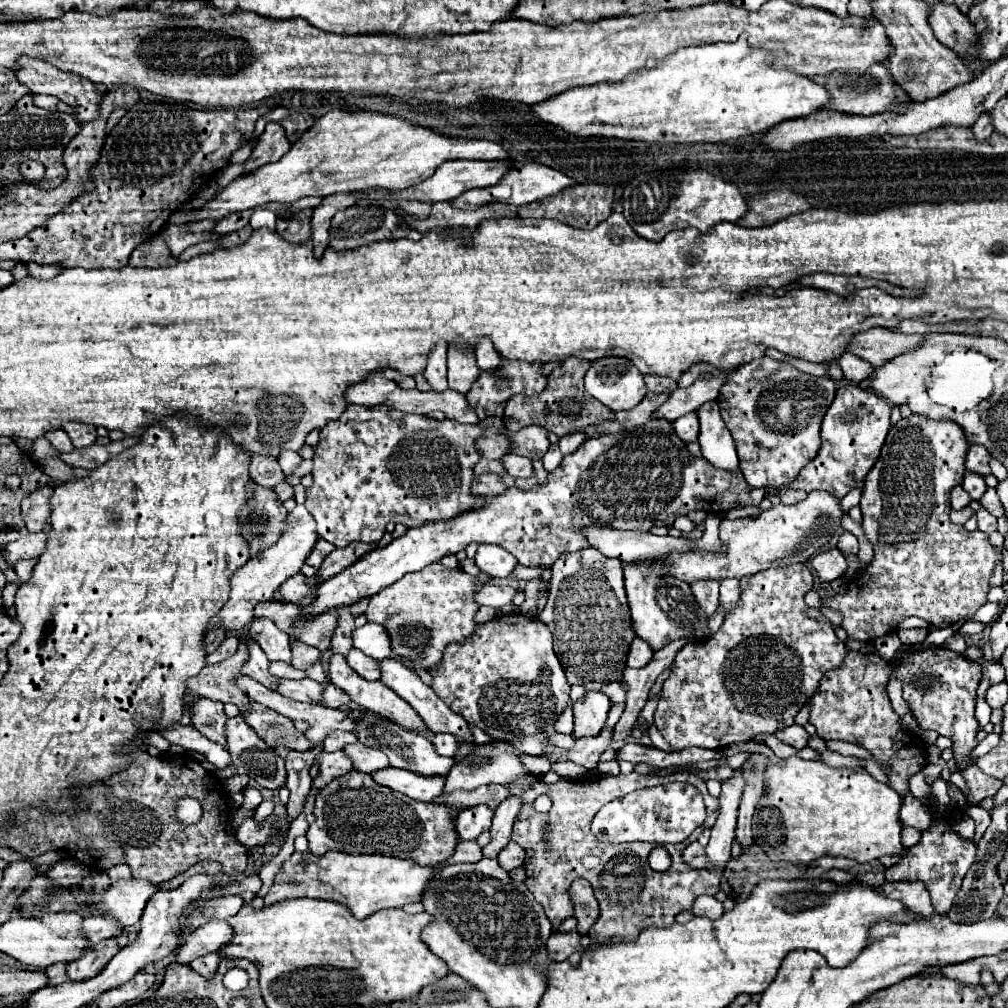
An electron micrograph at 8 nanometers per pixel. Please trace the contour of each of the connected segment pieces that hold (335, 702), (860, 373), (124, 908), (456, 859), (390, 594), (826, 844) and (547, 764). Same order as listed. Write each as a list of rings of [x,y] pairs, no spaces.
[[[327,683],[325,685],[325,691],[323,691],[323,695],[321,695],[321,705],[323,707],[343,707],[343,705],[347,705],[351,699],[349,699],[349,695],[343,691],[343,689],[339,689],[339,687],[335,687],[333,683]]]
[[[843,353],[843,355],[837,359],[837,363],[839,363],[839,367],[843,369],[843,375],[845,375],[849,381],[855,381],[855,383],[867,379],[867,377],[873,373],[873,365],[867,363],[867,361],[863,361],[863,359],[859,359],[859,357],[855,357],[853,353]]]
[[[95,873],[93,877],[95,903],[101,911],[117,917],[125,927],[131,927],[143,915],[143,909],[159,885],[141,879],[109,881],[105,873]]]
[[[457,841],[455,845],[455,855],[449,857],[449,863],[475,863],[483,859],[481,847],[477,841]]]
[[[441,563],[427,565],[421,571],[407,573],[381,593],[369,597],[365,617],[369,623],[379,623],[387,629],[393,653],[407,657],[413,667],[429,671],[441,663],[443,651],[449,643],[463,643],[477,633],[479,623],[475,621],[475,615],[479,605],[475,601],[475,593],[477,585],[485,585],[489,579],[491,577],[487,573],[473,577],[461,569],[447,569]]]
[[[765,745],[749,751],[761,751],[771,759],[765,771],[767,789],[753,817],[753,841],[765,849],[771,861],[809,865],[829,855],[867,863],[883,855],[907,853],[907,847],[901,843],[901,797],[867,771],[851,773],[853,769],[833,769],[823,761],[805,761],[799,757],[779,759]]]
[[[519,751],[515,753],[517,753],[519,757],[521,757],[521,760],[523,761],[527,769],[529,769],[530,773],[535,776],[543,776],[551,769],[551,762],[544,757],[530,756]]]

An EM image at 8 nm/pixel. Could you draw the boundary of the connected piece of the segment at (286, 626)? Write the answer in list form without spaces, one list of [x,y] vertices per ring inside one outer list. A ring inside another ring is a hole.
[[[261,601],[255,605],[255,617],[271,619],[281,631],[285,631],[291,639],[299,639],[307,645],[317,647],[319,651],[327,651],[331,643],[331,633],[335,629],[337,611],[325,611],[321,615],[307,617],[303,607],[289,601]]]

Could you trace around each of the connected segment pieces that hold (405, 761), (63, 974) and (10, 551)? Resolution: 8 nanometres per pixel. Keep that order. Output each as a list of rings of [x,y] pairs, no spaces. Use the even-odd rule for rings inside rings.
[[[365,715],[365,717],[359,717],[357,719],[357,739],[371,747],[371,749],[379,749],[383,751],[387,757],[389,757],[389,763],[391,767],[399,767],[399,769],[409,769],[409,771],[415,771],[419,775],[447,775],[449,769],[453,767],[455,759],[451,757],[441,757],[435,749],[433,749],[433,743],[419,735],[419,733],[413,733],[409,729],[403,729],[379,715]]]
[[[57,963],[57,965],[51,965],[49,969],[45,969],[45,973],[49,973],[49,983],[51,985],[59,985],[67,979],[67,967],[63,963]]]
[[[47,521],[41,529],[41,533],[27,533],[23,535],[21,539],[13,541],[13,543],[7,543],[3,547],[3,555],[9,563],[9,567],[13,567],[17,561],[21,559],[33,559],[33,557],[39,557],[43,551],[45,551],[45,545],[47,545],[47,539],[49,539],[49,533],[51,533],[51,523]]]

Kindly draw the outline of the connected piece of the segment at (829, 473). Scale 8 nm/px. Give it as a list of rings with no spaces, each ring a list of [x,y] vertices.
[[[853,383],[839,387],[831,407],[823,417],[821,425],[823,445],[817,457],[801,469],[799,477],[789,487],[803,489],[807,493],[821,489],[837,497],[847,495],[859,481],[865,479],[869,469],[875,465],[891,427],[889,417],[891,405],[883,397],[877,397],[873,391],[865,391]]]

